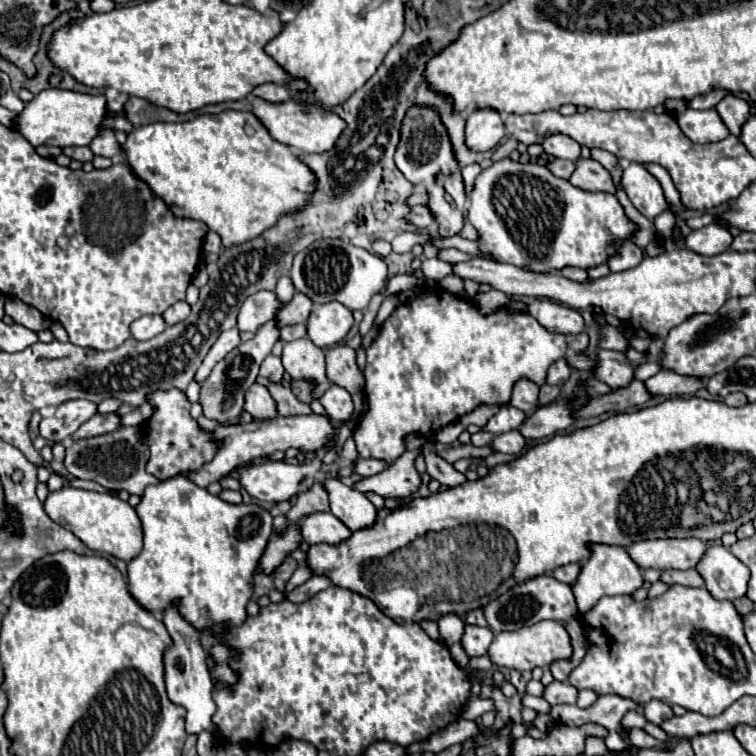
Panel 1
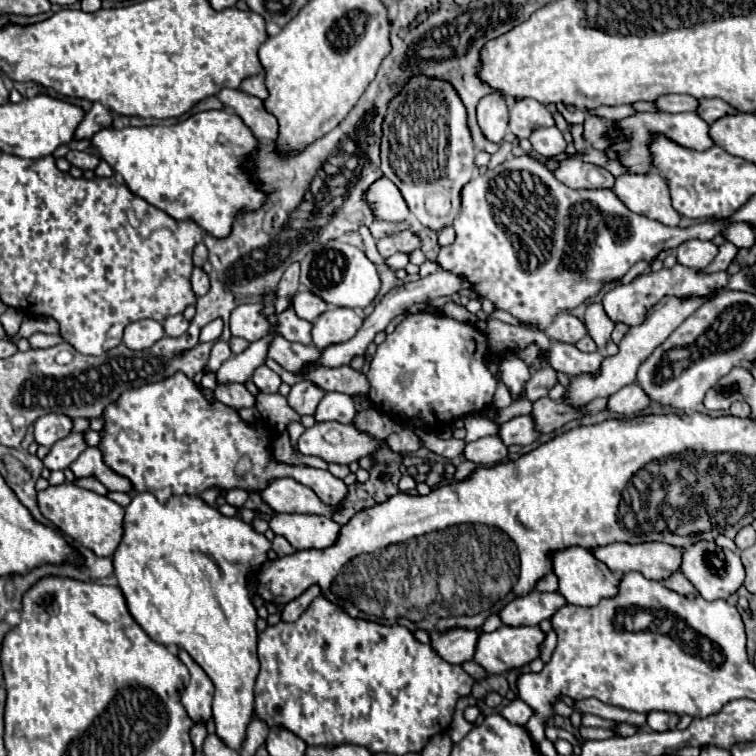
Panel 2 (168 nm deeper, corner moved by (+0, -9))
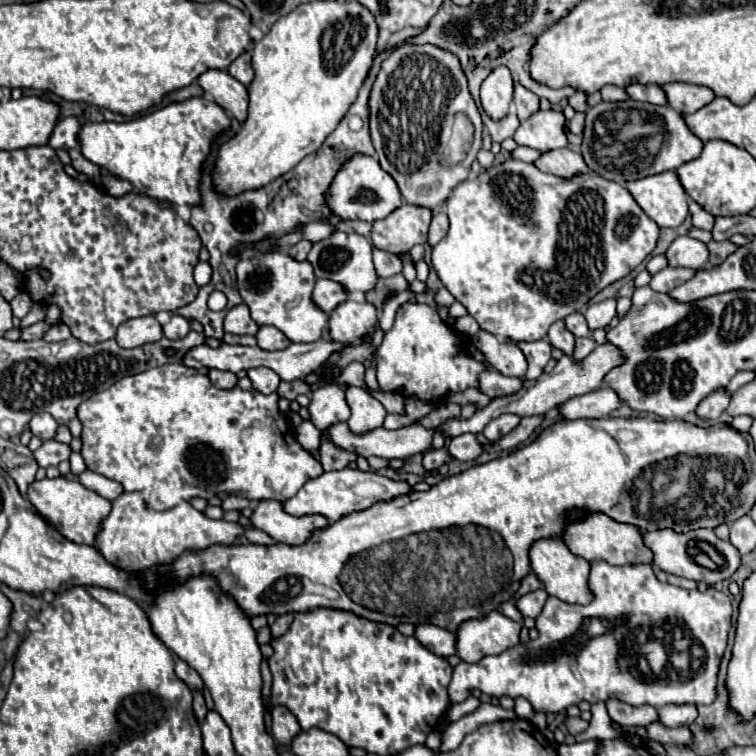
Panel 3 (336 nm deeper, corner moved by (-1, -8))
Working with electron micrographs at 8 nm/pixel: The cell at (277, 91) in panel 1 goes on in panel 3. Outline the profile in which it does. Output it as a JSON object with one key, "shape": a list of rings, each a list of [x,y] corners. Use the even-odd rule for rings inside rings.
{"shape":[[[246,49],[246,53],[242,53],[240,57],[236,57],[236,59],[230,63],[230,67],[228,67],[228,73],[230,73],[234,79],[238,79],[240,83],[244,83],[244,85],[248,85],[248,83],[252,81],[252,77],[254,77],[254,71],[252,71],[252,67],[250,67],[250,51],[252,51],[252,49]]]}

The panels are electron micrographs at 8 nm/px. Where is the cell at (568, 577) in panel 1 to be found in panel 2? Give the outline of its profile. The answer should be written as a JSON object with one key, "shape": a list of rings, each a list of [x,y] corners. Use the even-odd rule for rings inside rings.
{"shape":[[[549,572],[547,576],[543,576],[539,582],[537,582],[537,590],[541,592],[557,592],[559,586],[557,586],[557,576],[553,572]]]}

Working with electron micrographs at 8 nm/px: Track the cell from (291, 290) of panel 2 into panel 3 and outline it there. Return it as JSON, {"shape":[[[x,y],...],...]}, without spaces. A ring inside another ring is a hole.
{"shape":[[[302,239],[302,241],[298,241],[288,253],[294,257],[294,259],[298,259],[298,261],[304,261],[306,257],[308,257],[308,253],[310,253],[310,247],[312,247],[312,243],[308,241],[308,239]]]}

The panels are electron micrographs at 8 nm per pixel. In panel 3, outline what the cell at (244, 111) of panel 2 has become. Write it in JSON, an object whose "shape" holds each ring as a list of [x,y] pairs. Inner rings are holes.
{"shape":[[[208,69],[198,77],[198,85],[210,95],[226,113],[234,115],[238,121],[246,119],[248,111],[248,91],[246,87],[230,77],[228,71]]]}

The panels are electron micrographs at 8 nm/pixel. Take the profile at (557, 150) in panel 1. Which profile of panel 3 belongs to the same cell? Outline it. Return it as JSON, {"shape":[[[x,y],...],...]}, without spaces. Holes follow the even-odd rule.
{"shape":[[[538,111],[532,113],[526,121],[520,121],[520,127],[514,133],[518,145],[526,145],[538,151],[550,151],[566,147],[568,139],[564,133],[564,115],[560,111]]]}

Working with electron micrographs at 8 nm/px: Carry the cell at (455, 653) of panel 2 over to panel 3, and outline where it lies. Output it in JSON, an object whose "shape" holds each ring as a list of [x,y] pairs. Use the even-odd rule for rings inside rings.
{"shape":[[[416,625],[414,637],[434,655],[448,657],[456,653],[456,635],[448,629],[438,629],[436,625]]]}

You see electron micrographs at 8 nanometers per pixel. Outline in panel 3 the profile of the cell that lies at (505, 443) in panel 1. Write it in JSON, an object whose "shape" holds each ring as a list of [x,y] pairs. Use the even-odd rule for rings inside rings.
{"shape":[[[462,433],[458,437],[452,437],[448,443],[448,451],[458,461],[474,461],[482,453],[482,445],[476,441],[472,433]]]}

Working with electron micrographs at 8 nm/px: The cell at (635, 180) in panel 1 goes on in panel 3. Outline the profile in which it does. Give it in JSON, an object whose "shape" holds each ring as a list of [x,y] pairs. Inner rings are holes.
{"shape":[[[664,171],[638,181],[628,181],[626,189],[644,213],[658,223],[658,227],[678,227],[688,217],[690,199],[686,197],[676,171]]]}

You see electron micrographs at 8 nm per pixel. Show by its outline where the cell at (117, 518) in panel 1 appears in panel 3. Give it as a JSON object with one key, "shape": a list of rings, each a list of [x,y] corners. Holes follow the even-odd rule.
{"shape":[[[56,477],[56,479],[42,479],[42,481],[34,481],[28,487],[26,493],[28,501],[34,505],[34,509],[58,531],[62,533],[66,539],[74,541],[74,543],[86,543],[86,545],[94,545],[96,533],[100,529],[100,521],[110,513],[110,501],[100,497],[98,493],[86,489],[84,485],[80,485],[76,479],[66,479],[66,477]]]}

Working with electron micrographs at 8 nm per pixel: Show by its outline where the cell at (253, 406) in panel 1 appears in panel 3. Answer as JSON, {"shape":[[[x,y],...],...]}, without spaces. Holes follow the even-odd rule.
{"shape":[[[210,369],[210,371],[208,371],[208,377],[210,377],[210,381],[212,381],[216,387],[220,387],[220,389],[230,389],[230,387],[236,387],[236,383],[238,383],[238,377],[236,377],[234,373],[230,373],[230,371]]]}

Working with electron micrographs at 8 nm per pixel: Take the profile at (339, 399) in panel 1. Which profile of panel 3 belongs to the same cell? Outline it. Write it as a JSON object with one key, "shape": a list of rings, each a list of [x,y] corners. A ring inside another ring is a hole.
{"shape":[[[326,385],[312,393],[308,413],[310,413],[310,421],[318,429],[328,429],[330,425],[348,421],[350,407],[346,403],[344,391],[338,385]]]}

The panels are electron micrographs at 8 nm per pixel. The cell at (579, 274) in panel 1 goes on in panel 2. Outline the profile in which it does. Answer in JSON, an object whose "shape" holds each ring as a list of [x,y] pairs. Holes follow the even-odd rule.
{"shape":[[[591,302],[585,310],[585,326],[589,336],[595,340],[599,350],[605,350],[605,344],[611,340],[611,332],[615,324],[607,318],[601,302]]]}

